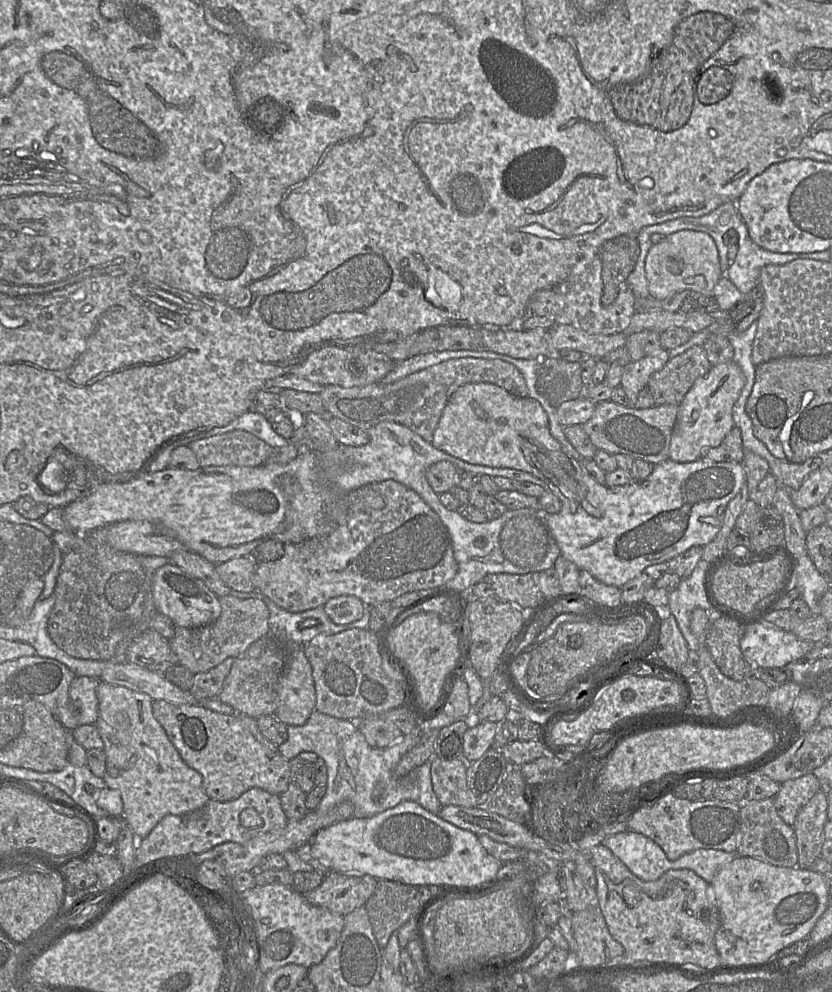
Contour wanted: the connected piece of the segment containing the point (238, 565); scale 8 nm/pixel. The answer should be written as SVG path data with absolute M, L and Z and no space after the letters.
M242 556L216 565L221 580L232 590L238 592L256 591L253 575L257 562L251 556Z

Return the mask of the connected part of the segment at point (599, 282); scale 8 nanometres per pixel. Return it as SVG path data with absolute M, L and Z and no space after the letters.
M599 253L585 256L573 266L567 277L555 286L536 292L530 299L527 314L544 316L556 325L567 324L589 334L611 335L623 332L635 314L635 296L628 283L623 283L615 301L604 306L601 303L603 293L602 262Z

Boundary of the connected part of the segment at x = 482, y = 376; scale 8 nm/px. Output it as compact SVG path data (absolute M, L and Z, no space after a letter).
M474 357L447 360L391 383L374 383L363 387L344 388L327 385L319 393L327 417L336 417L363 431L391 421L406 426L425 441L431 443L434 431L451 395L467 383L492 383L517 397L528 397L526 381L511 363L500 359Z

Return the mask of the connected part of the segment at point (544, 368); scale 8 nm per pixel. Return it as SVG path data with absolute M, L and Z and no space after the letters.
M557 354L542 358L536 389L556 409L564 402L582 396L585 385L582 381L580 362L566 361Z

